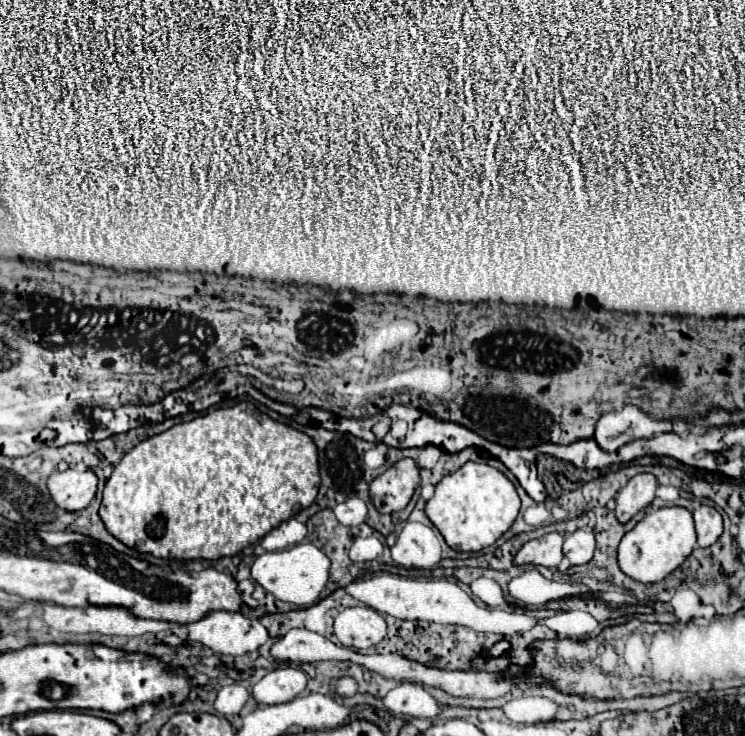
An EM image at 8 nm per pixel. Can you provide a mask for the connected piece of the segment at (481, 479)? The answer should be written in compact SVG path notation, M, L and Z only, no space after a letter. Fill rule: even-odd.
M465 462L459 470L447 474L435 486L433 498L427 500L427 504L425 504L425 514L437 526L437 530L443 534L445 542L453 550L457 550L457 552L479 552L479 550L491 546L501 534L505 534L511 528L513 520L519 514L519 506L521 506L521 500L517 496L517 490L515 490L513 482L503 472L499 472L497 468L493 468L489 464Z

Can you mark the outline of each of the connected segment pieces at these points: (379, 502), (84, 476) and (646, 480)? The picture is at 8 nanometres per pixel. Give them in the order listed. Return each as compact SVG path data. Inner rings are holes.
M403 458L369 484L369 496L377 512L393 514L407 506L417 486L419 466L413 458Z
M67 468L67 470L55 470L49 480L47 480L47 488L51 492L53 502L69 512L77 512L89 506L89 502L93 500L95 492L97 492L97 476L93 470L75 470L75 468Z
M637 474L633 476L627 486L617 492L617 508L615 514L619 522L627 522L639 510L649 506L655 498L657 478L653 474Z

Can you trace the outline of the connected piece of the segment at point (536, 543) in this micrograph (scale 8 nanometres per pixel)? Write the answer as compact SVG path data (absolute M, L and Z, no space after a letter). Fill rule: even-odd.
M557 532L543 534L541 538L529 540L519 548L515 554L515 564L541 564L547 568L557 568L563 558L561 546L563 538Z

